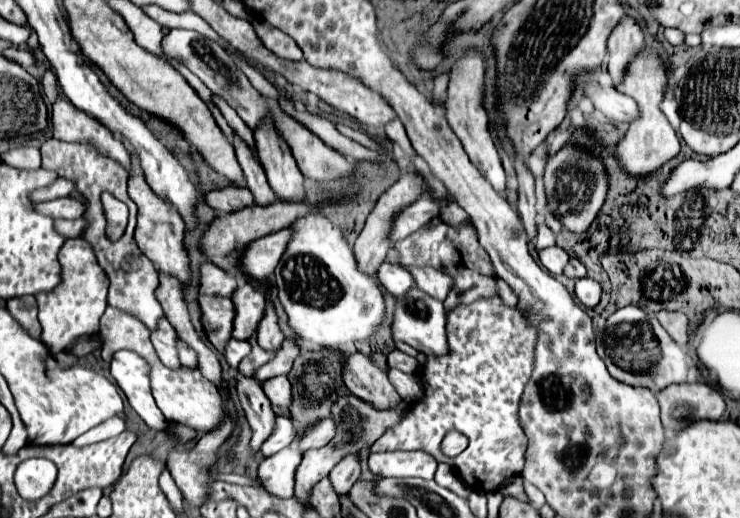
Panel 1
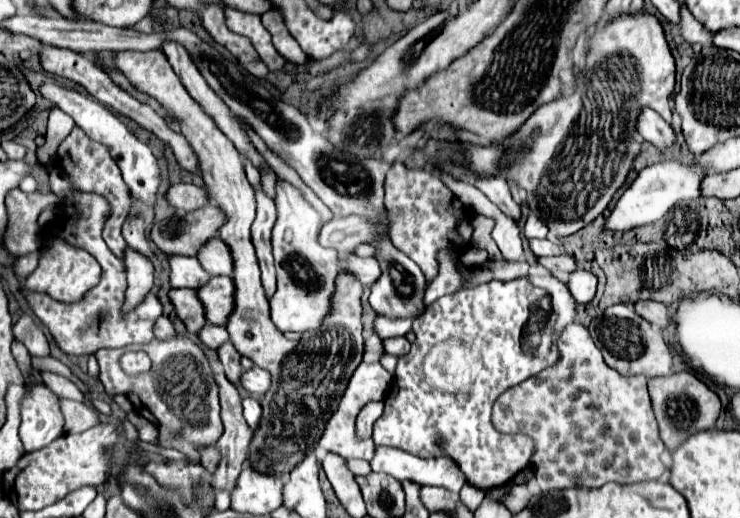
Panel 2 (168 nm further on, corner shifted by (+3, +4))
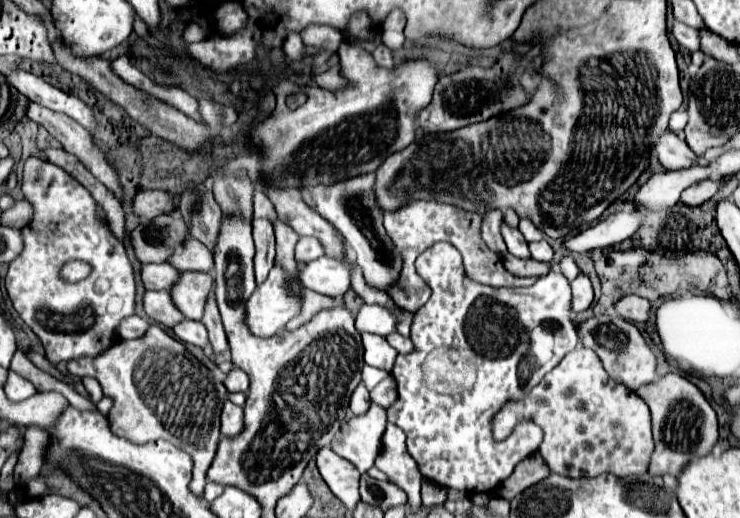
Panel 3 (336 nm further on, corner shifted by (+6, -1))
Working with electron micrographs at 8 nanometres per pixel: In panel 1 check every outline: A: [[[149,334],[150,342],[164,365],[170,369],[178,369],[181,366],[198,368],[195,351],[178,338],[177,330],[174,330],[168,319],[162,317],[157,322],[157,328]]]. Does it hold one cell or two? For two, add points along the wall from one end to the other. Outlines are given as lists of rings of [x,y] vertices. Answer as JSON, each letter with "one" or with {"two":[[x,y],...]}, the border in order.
{"A":{"two":[[177,337],[176,351],[181,365]]}}

